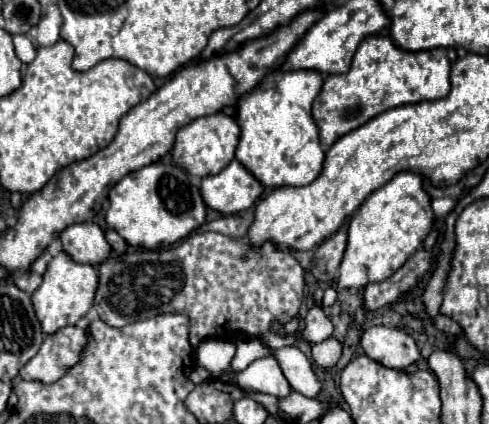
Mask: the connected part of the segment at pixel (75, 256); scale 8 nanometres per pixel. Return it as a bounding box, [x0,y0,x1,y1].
[60,222,112,266]

